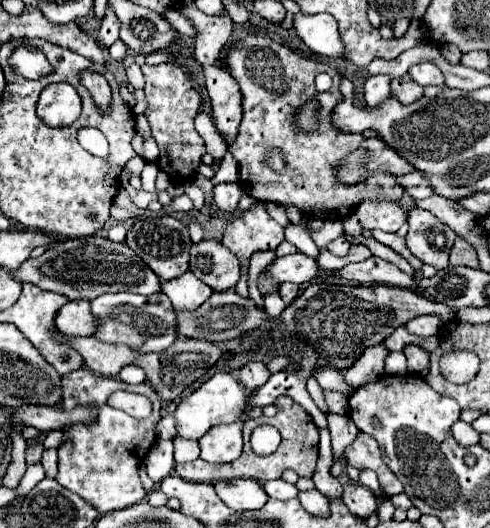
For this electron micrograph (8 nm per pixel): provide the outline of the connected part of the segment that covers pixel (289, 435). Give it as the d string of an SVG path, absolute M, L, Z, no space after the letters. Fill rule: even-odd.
M279 398L275 402L277 406L277 414L273 418L255 418L255 420L249 420L245 422L243 426L243 442L245 442L245 448L243 448L243 454L241 458L237 458L235 462L229 462L229 464L209 464L209 462L203 462L201 458L193 460L193 462L185 462L185 464L177 464L175 466L175 474L181 476L183 480L189 480L189 482L207 482L207 484L215 484L219 480L231 480L231 478L253 478L261 484L265 484L267 480L273 480L273 478L281 478L281 474L285 470L295 470L299 476L311 476L315 472L315 462L317 462L317 444L319 444L319 430L317 426L313 424L311 416L297 404L293 402L291 398ZM259 424L273 424L275 428L279 428L283 440L277 448L277 452L273 452L271 456L257 456L251 446L249 446L249 436L253 432L255 426Z

